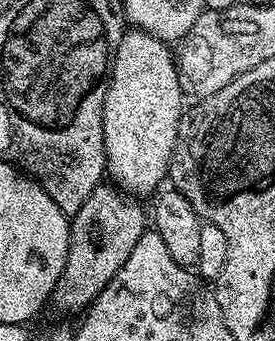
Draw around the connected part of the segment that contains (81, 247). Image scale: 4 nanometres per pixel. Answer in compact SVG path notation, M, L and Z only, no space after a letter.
M113 184L98 186L84 200L80 212L70 219L70 239L68 240L67 263L64 264L63 274L55 284L52 295L52 306L63 310L66 314L85 311L104 292L108 280L120 272L124 260L136 248L136 240L148 229L148 214L142 211L137 197L119 190Z

